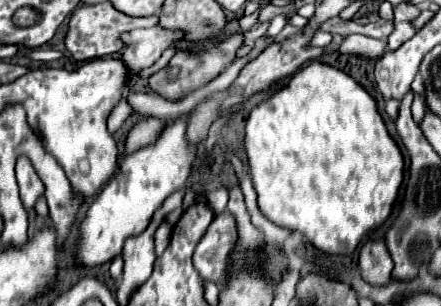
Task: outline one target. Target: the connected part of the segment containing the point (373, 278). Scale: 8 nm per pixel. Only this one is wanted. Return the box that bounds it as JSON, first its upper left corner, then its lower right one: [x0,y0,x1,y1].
[359,239,393,287]

